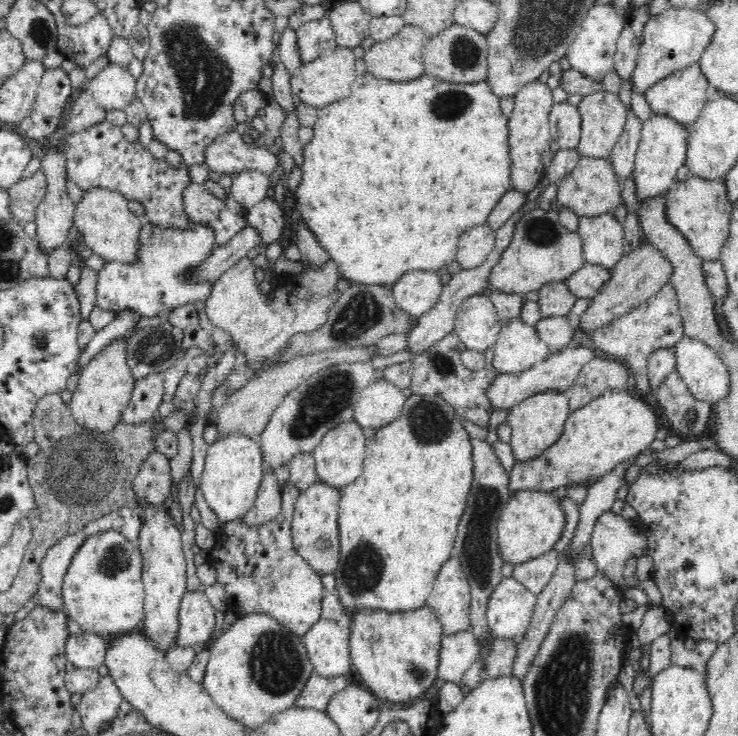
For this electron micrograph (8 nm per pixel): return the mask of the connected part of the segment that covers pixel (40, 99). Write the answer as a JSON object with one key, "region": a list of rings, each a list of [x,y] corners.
{"region":[[[50,68],[43,72],[34,106],[27,117],[18,124],[17,131],[33,145],[42,143],[54,134],[70,98],[73,85],[69,75],[62,69]]]}

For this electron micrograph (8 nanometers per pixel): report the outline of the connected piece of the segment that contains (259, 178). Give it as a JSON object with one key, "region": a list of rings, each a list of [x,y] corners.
{"region":[[[248,169],[233,175],[231,194],[237,203],[248,210],[269,196],[272,185],[268,175],[259,170]]]}

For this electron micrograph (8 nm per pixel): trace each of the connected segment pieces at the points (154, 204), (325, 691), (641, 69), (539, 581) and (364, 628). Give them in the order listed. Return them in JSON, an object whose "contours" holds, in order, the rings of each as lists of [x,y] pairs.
{"contours":[[[[106,120],[89,126],[80,132],[73,132],[66,137],[64,146],[67,177],[72,179],[83,191],[90,188],[106,188],[120,192],[127,200],[136,200],[146,209],[146,221],[158,224],[164,228],[189,229],[193,222],[186,215],[184,197],[186,188],[192,184],[189,167],[184,162],[178,168],[171,168],[166,159],[157,159],[140,141],[128,142],[122,134],[121,127],[112,125]]],[[[314,672],[310,680],[306,682],[306,688],[296,700],[296,707],[312,708],[318,711],[325,711],[332,700],[332,696],[346,688],[345,676],[322,677]]],[[[670,8],[651,16],[643,26],[641,43],[634,70],[631,74],[633,92],[644,94],[662,78],[691,64],[698,63],[701,54],[710,44],[715,26],[705,12],[689,8]]],[[[552,548],[525,563],[515,564],[511,576],[530,592],[535,595],[540,594],[553,577],[559,563],[559,556],[560,552]]],[[[427,604],[406,611],[358,608],[349,616],[351,664],[377,698],[408,703],[433,694],[438,686],[443,630],[435,610]]]]}

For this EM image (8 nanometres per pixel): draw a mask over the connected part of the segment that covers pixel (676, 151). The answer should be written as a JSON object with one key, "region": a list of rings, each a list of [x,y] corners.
{"region":[[[665,114],[652,116],[643,122],[639,145],[635,154],[633,171],[636,199],[642,202],[665,196],[677,183],[677,170],[685,165],[686,143],[689,128],[678,124]]]}

